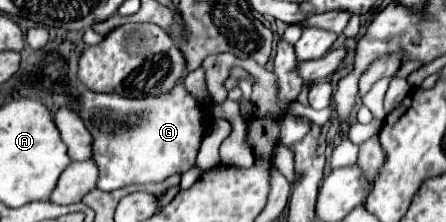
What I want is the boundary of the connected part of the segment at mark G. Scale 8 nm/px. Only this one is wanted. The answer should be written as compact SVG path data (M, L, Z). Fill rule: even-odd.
M183 82L171 94L145 100L85 92L79 114L93 134L93 162L99 166L99 190L105 192L127 184L161 182L173 174L183 174L195 166L195 156L205 134L201 106L183 88ZM115 120L121 120L121 124Z

